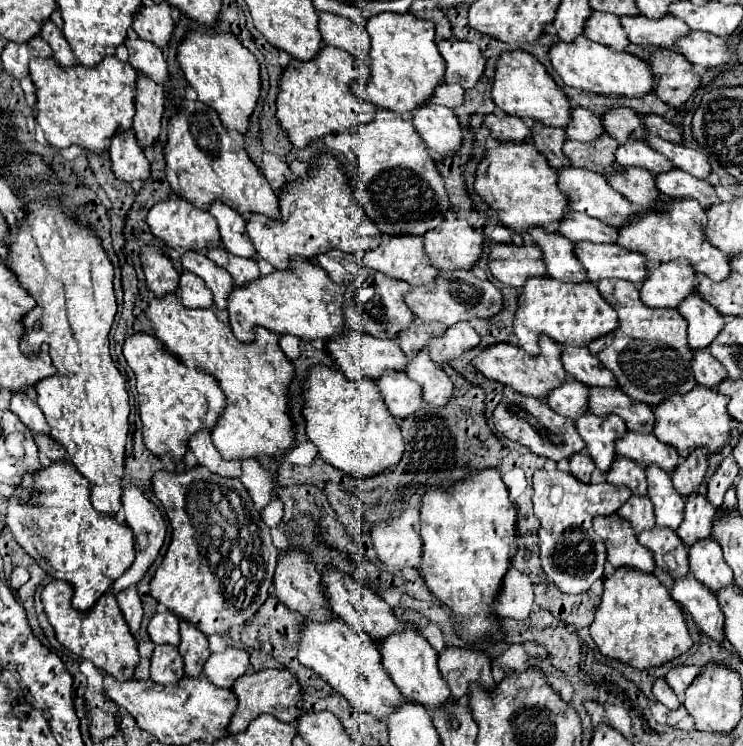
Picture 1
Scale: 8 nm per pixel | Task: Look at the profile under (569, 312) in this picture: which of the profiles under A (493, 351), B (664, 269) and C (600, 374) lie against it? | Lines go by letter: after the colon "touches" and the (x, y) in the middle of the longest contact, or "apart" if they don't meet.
A: touches (537, 344)
B: apart
C: touches (573, 345)

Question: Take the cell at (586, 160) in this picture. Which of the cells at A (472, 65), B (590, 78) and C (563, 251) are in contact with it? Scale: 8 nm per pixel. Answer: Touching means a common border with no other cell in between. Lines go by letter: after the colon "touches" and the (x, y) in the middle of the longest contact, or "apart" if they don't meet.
A: apart
B: apart
C: apart

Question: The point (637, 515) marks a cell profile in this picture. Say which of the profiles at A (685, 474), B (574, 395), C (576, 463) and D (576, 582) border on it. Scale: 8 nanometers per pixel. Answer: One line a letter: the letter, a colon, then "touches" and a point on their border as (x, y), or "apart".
A: apart
B: apart
C: apart
D: touches (624, 503)

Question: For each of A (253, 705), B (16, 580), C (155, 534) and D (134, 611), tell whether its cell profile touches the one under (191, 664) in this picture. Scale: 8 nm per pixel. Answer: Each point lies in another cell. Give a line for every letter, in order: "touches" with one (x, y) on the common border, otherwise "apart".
A: apart
B: apart
C: apart
D: apart

